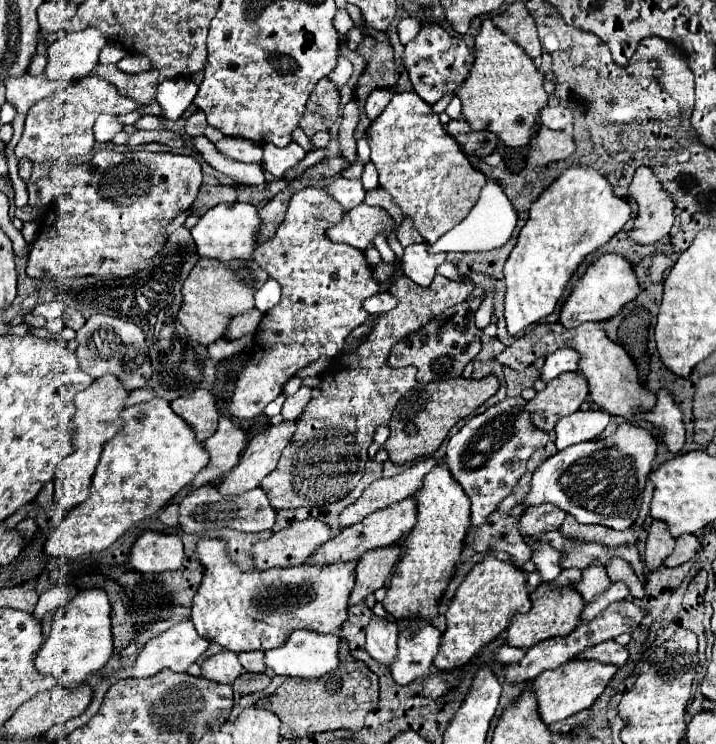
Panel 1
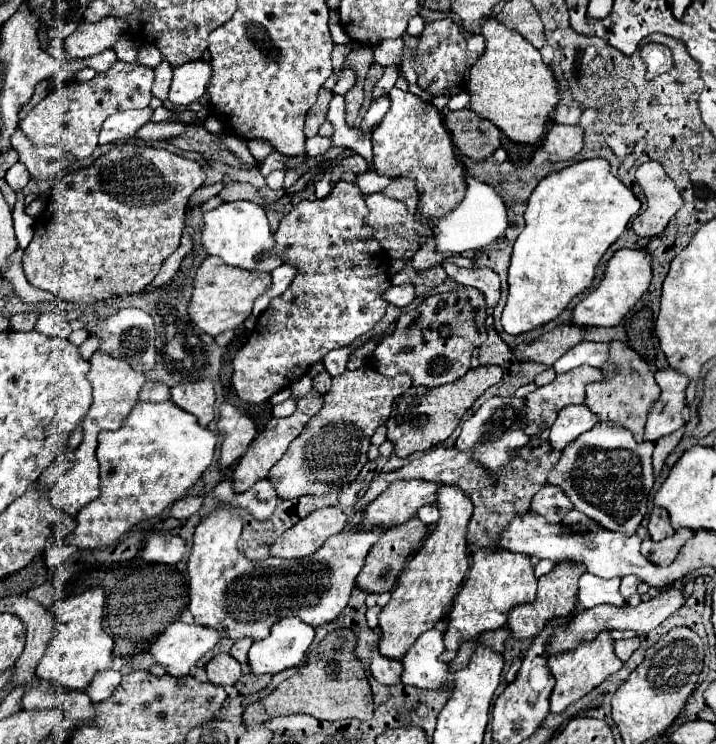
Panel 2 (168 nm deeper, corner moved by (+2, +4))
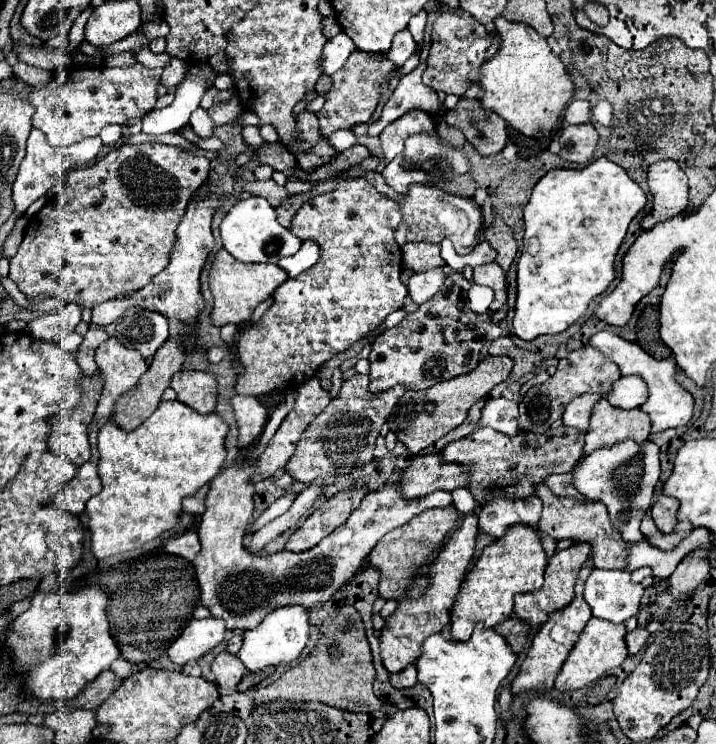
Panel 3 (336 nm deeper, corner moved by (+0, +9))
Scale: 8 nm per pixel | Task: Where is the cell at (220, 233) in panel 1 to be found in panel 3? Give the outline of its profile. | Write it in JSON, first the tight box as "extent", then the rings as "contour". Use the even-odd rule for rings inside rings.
{"extent":[219,197,301,263],"contour":[[[249,197],[237,201],[223,217],[219,229],[223,247],[243,263],[277,263],[281,257],[293,255],[301,247],[301,241],[295,235],[291,235],[289,229],[277,223],[275,209],[263,197]]]}

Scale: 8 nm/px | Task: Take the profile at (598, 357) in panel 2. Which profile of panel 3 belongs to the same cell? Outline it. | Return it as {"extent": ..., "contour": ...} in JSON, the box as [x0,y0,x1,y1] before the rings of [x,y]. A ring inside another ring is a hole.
{"extent":[589,331,695,433],"contour":[[[599,331],[597,335],[593,335],[589,339],[589,345],[595,347],[597,351],[601,351],[605,357],[609,357],[613,363],[617,363],[621,375],[639,375],[647,383],[649,397],[641,405],[641,411],[649,413],[649,417],[651,417],[651,433],[659,433],[659,431],[665,431],[671,427],[675,429],[675,427],[687,425],[687,421],[693,417],[693,403],[695,401],[693,401],[691,393],[677,383],[677,379],[675,379],[677,365],[675,365],[673,357],[655,359],[649,353],[645,353],[637,343],[625,341],[611,331]]]}

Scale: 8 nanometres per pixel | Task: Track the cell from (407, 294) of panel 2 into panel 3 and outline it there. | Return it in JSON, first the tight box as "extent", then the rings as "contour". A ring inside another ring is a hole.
{"extent":[407,269,445,303],"contour":[[[437,269],[437,271],[429,271],[429,273],[417,273],[409,279],[407,283],[407,291],[409,291],[409,297],[415,301],[415,303],[425,303],[429,301],[437,289],[441,287],[441,283],[445,281],[445,273],[443,269]]]}

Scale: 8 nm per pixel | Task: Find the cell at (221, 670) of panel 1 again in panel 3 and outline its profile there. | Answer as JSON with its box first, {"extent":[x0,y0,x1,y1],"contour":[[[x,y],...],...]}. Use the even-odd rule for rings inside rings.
{"extent":[211,651,245,687],"contour":[[[223,651],[215,657],[215,661],[211,665],[211,671],[215,675],[217,685],[235,687],[245,675],[245,665],[237,659],[237,655],[231,655],[231,653]]]}

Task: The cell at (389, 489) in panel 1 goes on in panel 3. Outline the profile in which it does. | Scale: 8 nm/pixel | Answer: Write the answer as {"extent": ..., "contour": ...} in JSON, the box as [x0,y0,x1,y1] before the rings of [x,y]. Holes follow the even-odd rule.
{"extent":[439,427,583,505],"contour":[[[571,427],[549,429],[543,435],[519,433],[509,437],[493,429],[477,429],[469,437],[449,443],[439,455],[447,463],[457,463],[467,467],[469,473],[469,493],[473,499],[483,505],[497,497],[505,499],[525,499],[535,493],[535,487],[541,485],[553,473],[571,473],[577,459],[583,455],[583,433],[573,431]]]}

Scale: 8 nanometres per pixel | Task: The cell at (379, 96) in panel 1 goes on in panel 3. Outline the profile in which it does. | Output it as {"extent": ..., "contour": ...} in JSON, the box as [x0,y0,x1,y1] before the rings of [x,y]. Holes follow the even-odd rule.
{"extent":[387,31,417,67],"contour":[[[399,31],[393,39],[393,47],[387,51],[389,61],[395,67],[403,67],[403,63],[417,51],[417,43],[413,41],[413,37],[409,35],[409,31]]]}

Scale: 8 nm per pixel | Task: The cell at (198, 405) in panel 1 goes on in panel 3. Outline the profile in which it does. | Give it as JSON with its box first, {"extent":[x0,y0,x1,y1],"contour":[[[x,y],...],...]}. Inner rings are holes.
{"extent":[171,371,217,413],"contour":[[[179,371],[171,379],[177,399],[197,413],[213,413],[217,405],[217,377],[209,371]]]}

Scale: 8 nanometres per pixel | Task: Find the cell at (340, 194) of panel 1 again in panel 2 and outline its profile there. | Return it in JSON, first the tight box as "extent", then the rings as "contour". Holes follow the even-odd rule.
{"extent":[357,170,391,194],"contour":[[[367,170],[365,174],[357,176],[357,186],[363,194],[375,194],[375,192],[383,192],[389,186],[391,178],[389,176],[379,176],[375,170]]]}

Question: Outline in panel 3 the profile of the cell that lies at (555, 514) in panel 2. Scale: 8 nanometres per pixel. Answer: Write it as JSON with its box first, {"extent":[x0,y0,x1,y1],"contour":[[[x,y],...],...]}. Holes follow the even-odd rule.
{"extent":[545,473,583,501],"contour":[[[567,473],[547,477],[547,479],[545,479],[545,485],[547,485],[547,487],[553,491],[553,495],[557,495],[557,497],[569,497],[569,499],[583,501],[583,495],[573,487],[571,475],[567,475]]]}

